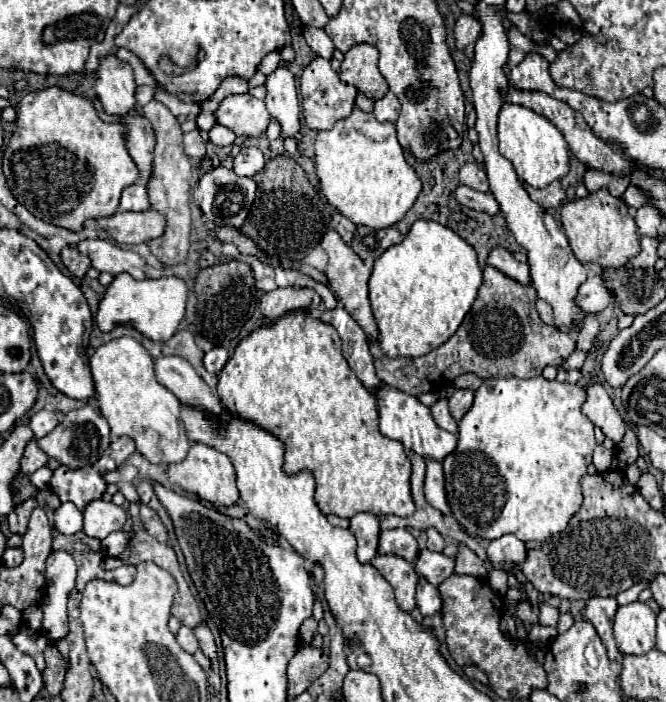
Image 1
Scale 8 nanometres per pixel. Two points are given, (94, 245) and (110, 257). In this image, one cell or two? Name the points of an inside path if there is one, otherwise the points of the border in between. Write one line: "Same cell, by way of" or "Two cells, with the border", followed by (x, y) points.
Same cell, by way of (104, 250)

